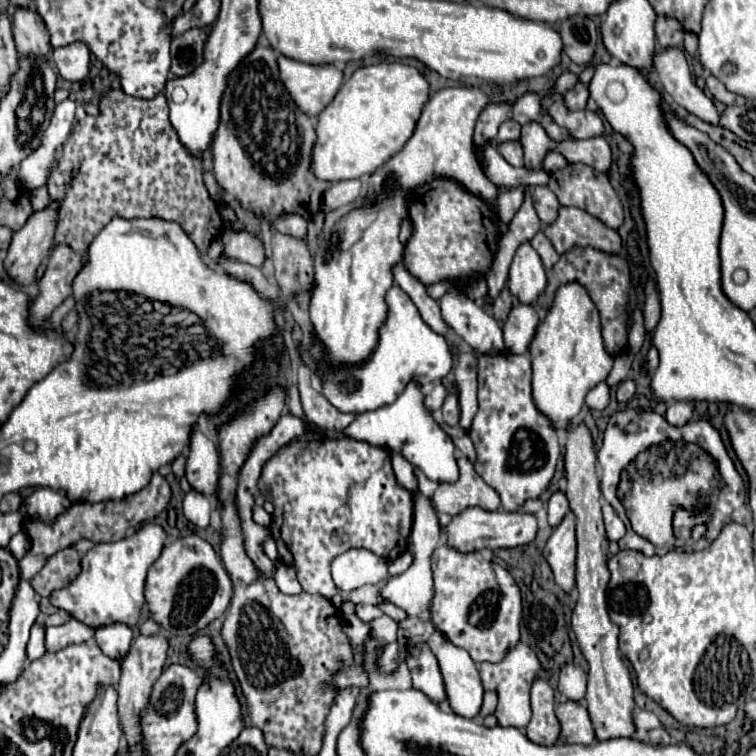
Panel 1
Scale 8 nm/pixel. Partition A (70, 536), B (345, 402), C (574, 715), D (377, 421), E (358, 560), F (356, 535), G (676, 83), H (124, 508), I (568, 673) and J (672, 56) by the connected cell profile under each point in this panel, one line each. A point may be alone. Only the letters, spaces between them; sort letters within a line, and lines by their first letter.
A H
B
C
D
E
F
G J
I

